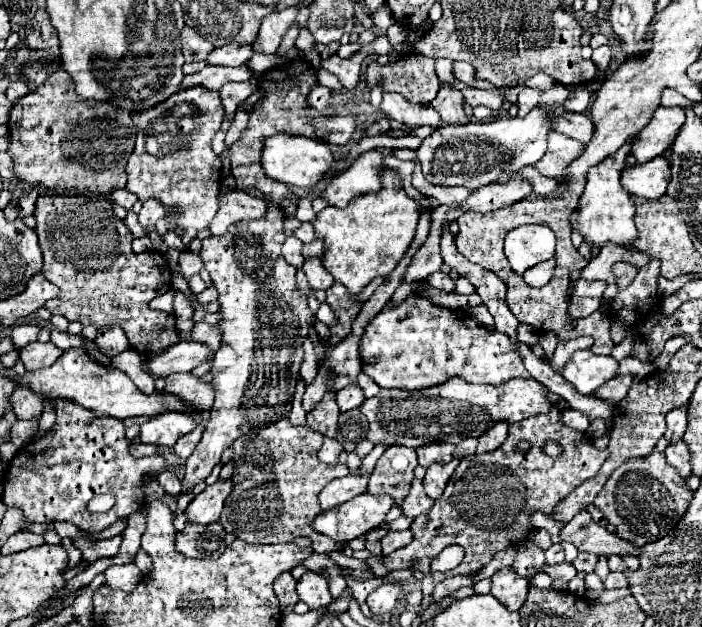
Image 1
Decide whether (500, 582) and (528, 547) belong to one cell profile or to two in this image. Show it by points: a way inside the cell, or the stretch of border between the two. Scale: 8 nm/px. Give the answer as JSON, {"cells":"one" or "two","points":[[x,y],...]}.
{"cells":"two","points":[[512,566],[517,571],[517,574],[520,574],[521,576],[524,576],[525,578],[528,578],[530,580]]}

